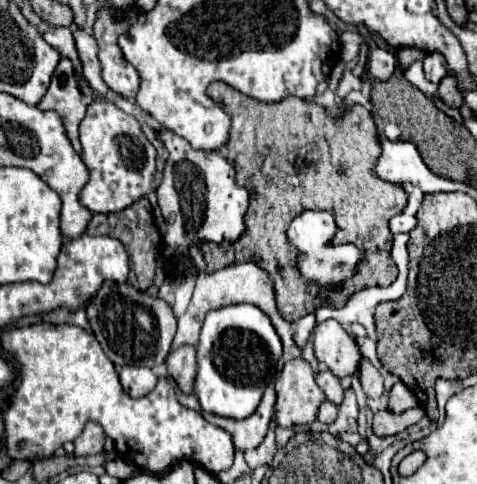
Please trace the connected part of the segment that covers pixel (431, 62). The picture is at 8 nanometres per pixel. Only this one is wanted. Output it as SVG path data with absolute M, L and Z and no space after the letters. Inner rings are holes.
M427 53L423 59L423 67L425 67L425 77L439 85L441 79L447 75L447 61L441 53Z

